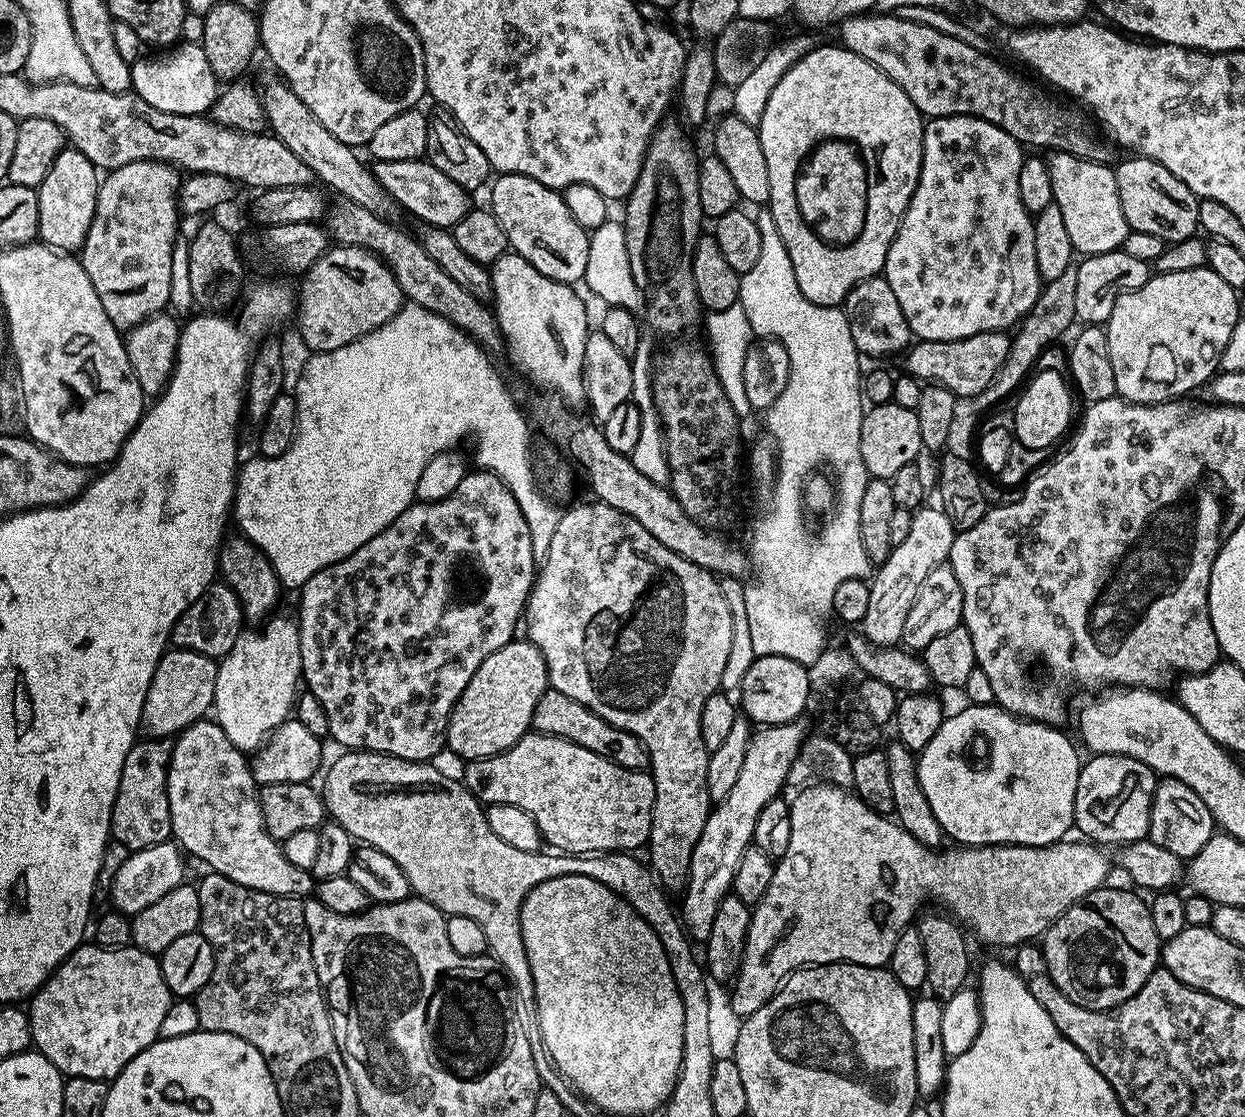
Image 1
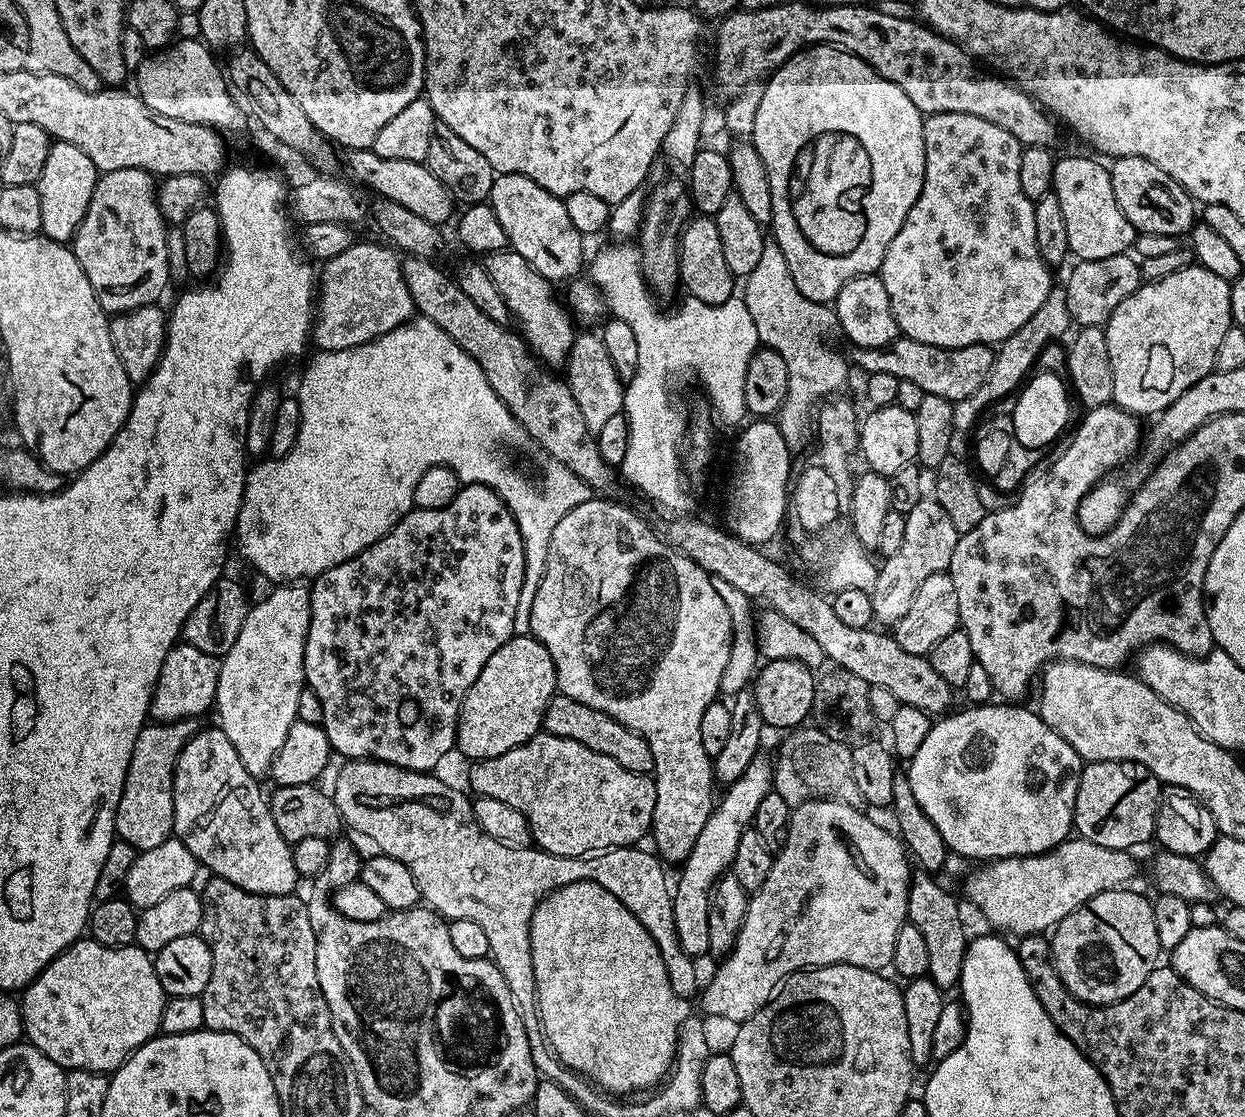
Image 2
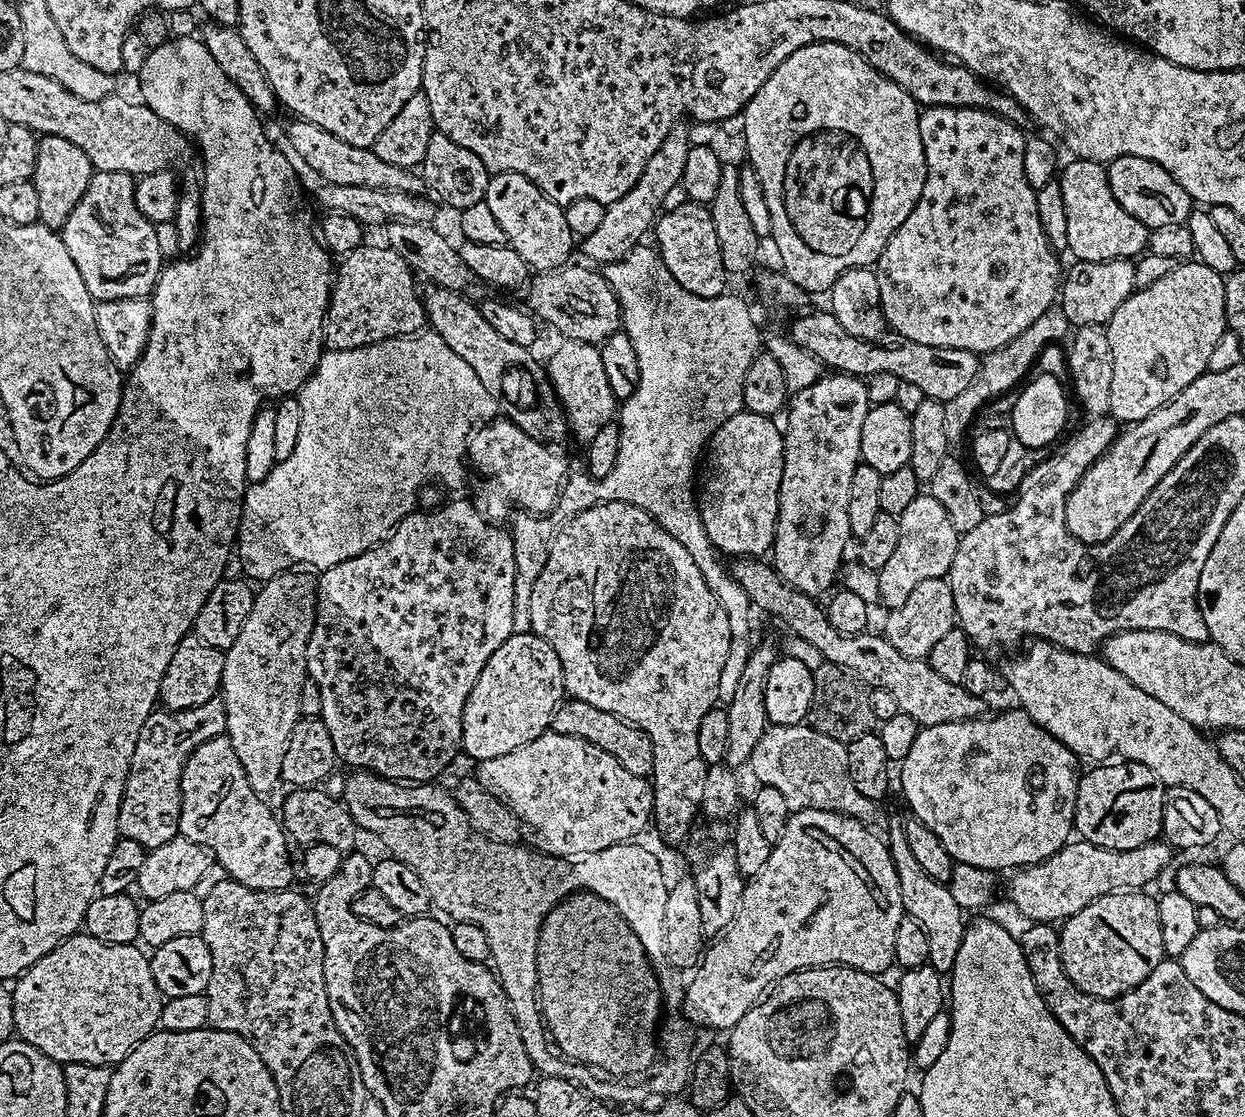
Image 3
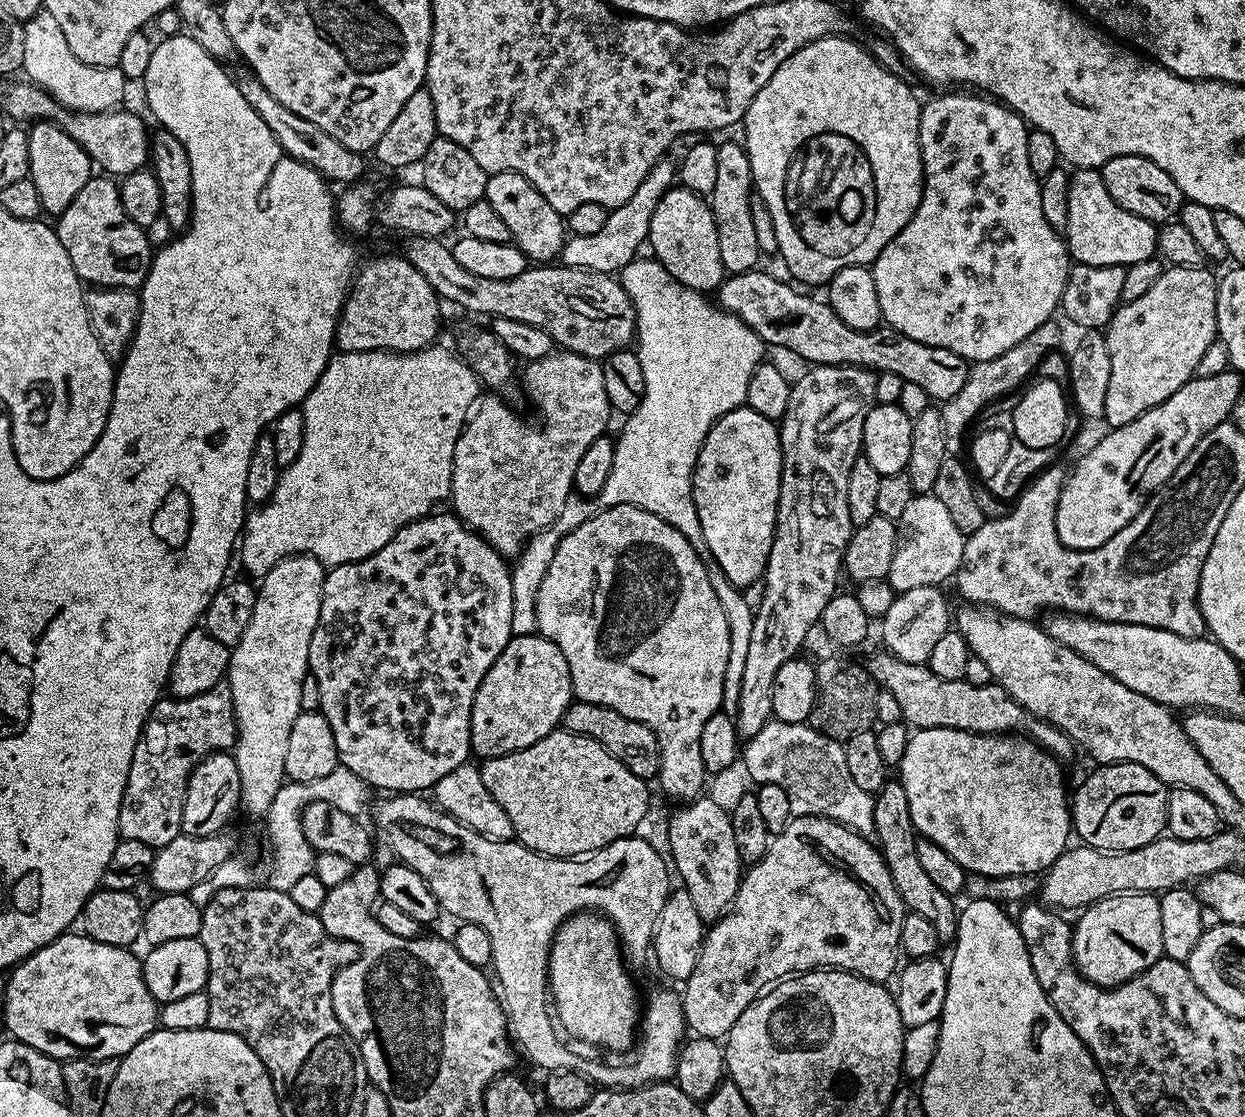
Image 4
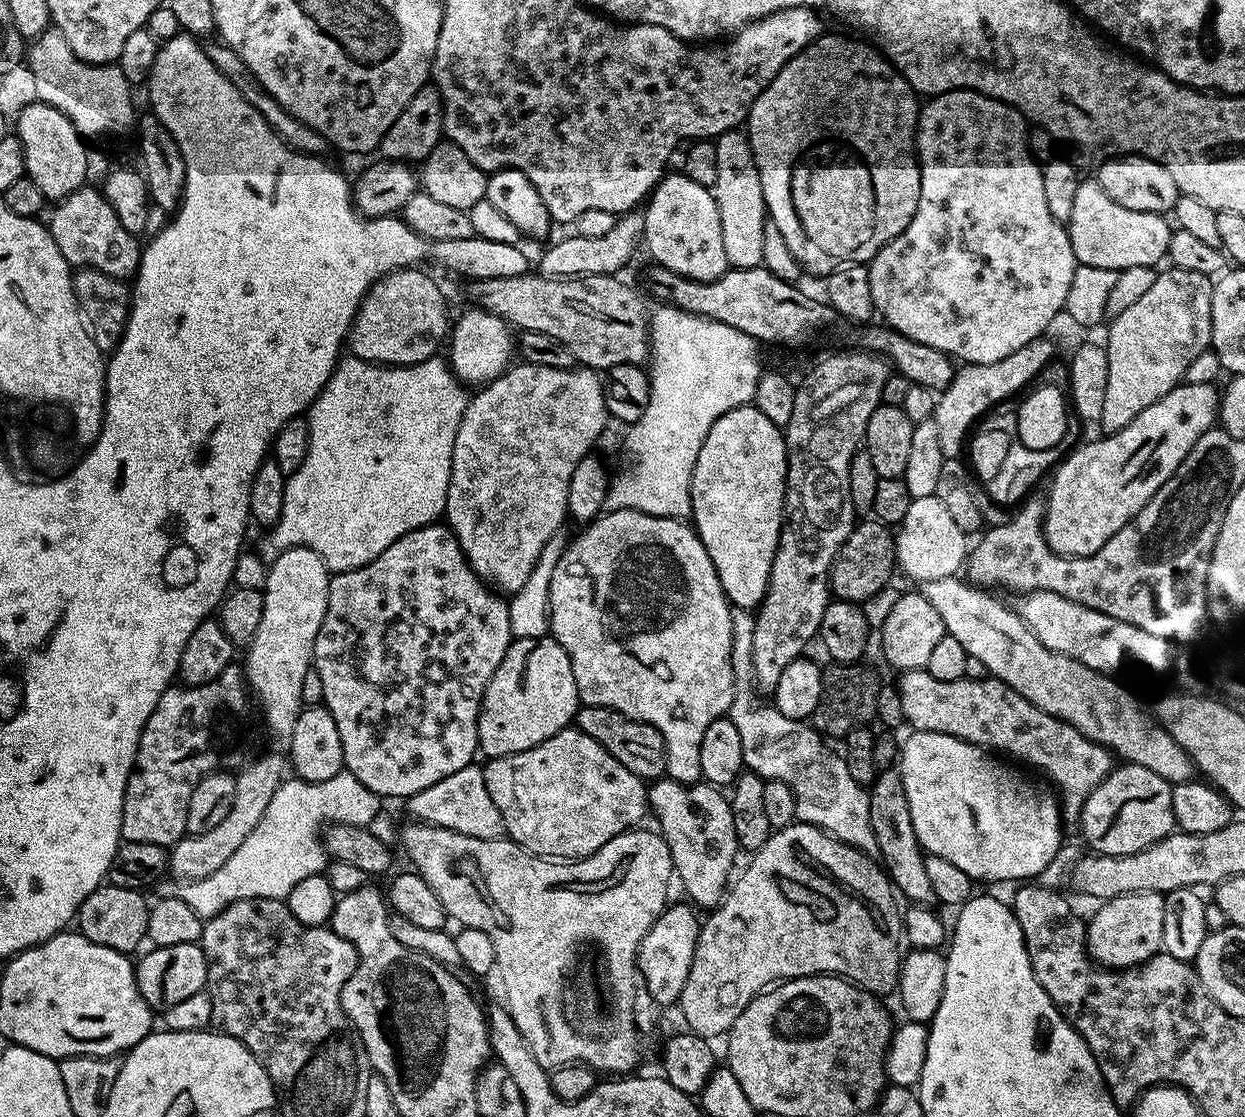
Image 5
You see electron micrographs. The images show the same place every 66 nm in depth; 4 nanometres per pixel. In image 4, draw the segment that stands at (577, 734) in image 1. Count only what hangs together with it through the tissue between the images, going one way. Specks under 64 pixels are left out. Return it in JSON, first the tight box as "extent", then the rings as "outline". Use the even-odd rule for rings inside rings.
{"extent":[562,700,660,782],"outline":[[[576,700],[566,710],[562,728],[565,732],[582,734],[586,738],[598,742],[610,754],[614,754],[614,758],[618,758],[618,762],[622,762],[622,766],[626,766],[626,770],[630,770],[645,782],[651,781],[651,776],[652,779],[659,777],[660,747],[658,738],[654,734],[654,730],[650,730],[650,726],[644,723],[643,719],[618,714],[618,710],[610,710],[606,706],[594,702]]]}

